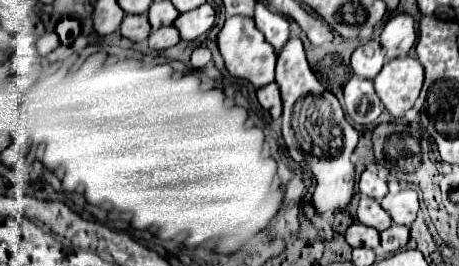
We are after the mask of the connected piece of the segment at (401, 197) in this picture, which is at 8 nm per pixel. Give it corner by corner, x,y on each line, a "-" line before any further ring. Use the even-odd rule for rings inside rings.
401,191
397,195
387,193
381,201
381,207
391,215
391,219
399,225
411,225
415,221
417,209
419,209
419,199
415,191

